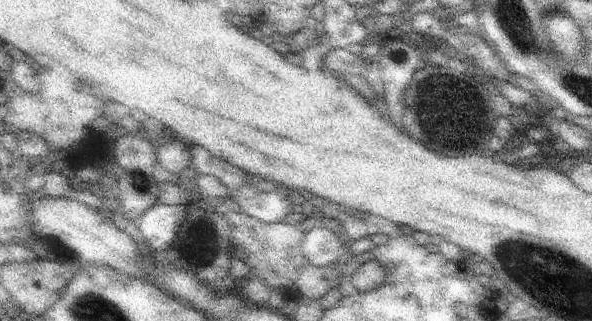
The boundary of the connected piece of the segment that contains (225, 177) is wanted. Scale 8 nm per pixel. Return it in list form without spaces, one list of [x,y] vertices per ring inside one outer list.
[[[190,145],[192,165],[198,171],[198,174],[215,176],[215,178],[230,191],[230,198],[241,208],[241,211],[245,212],[249,217],[254,217],[267,223],[281,223],[284,222],[285,217],[292,212],[291,191],[284,185],[273,188],[273,191],[265,192],[264,189],[259,188],[257,180],[250,174],[245,173],[237,166],[225,160],[212,156],[200,145]]]

